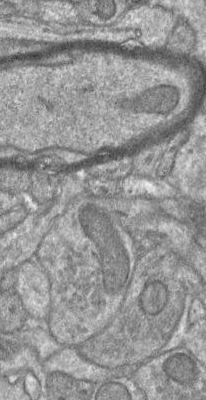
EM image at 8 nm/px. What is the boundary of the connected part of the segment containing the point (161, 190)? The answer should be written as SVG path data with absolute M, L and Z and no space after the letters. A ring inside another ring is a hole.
M133 172L119 181L119 194L125 198L144 197L155 201L179 195L165 178L140 176Z

